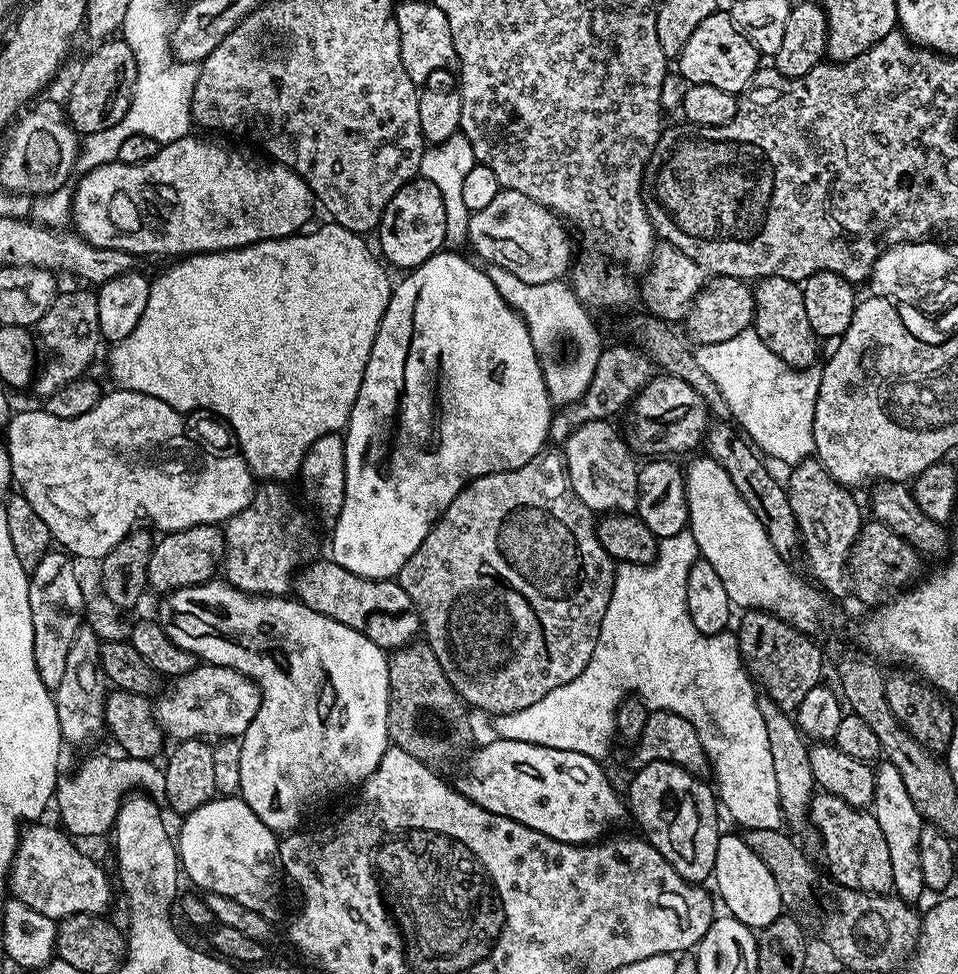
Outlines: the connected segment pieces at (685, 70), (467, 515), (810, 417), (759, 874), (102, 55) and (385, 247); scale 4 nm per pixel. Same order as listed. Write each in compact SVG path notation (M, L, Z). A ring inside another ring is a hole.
M717 10L710 14L710 18L702 18L702 22L698 22L686 46L682 46L678 57L678 72L689 84L718 86L718 90L740 94L752 83L758 71L756 59L756 47L744 37L731 15L727 11Z
M545 450L530 458L526 466L486 474L470 481L440 515L430 534L426 534L422 546L418 546L406 566L402 566L398 581L413 600L416 613L420 616L423 639L434 658L438 658L438 666L442 666L450 686L454 686L454 690L464 699L469 709L481 708L484 712L492 712L493 717L526 710L526 706L534 706L534 702L546 698L550 690L566 686L574 678L578 678L582 670L586 670L586 662L590 662L590 654L594 654L594 646L602 630L602 618L606 618L606 610L610 606L617 569L612 557L606 554L602 542L598 542L596 525L594 514L584 505L582 498L574 494L570 486L568 467L563 455L559 451Z
M755 330L726 342L701 344L695 353L698 366L706 370L710 384L720 391L725 406L732 411L731 419L765 457L773 456L795 466L815 453L814 410L820 385L819 367L791 368L764 345Z
M728 831L720 835L711 879L716 880L715 895L718 900L720 895L721 902L728 907L725 908L727 915L742 922L747 928L759 930L770 926L770 922L777 920L785 911L782 894L778 894L778 882L774 882L774 874L770 874L766 862L762 862L762 858L758 858L758 854L746 846L743 835L735 836Z
M109 38L97 43L96 48L84 60L84 65L76 72L72 85L68 88L66 111L68 120L77 133L101 132L114 122L122 122L122 114L132 101L132 91L136 81L136 59L123 38Z
M417 178L402 186L386 206L378 229L380 248L378 252L389 265L411 270L430 259L435 252L445 247L444 239L449 239L446 230L446 206L442 194L434 182Z

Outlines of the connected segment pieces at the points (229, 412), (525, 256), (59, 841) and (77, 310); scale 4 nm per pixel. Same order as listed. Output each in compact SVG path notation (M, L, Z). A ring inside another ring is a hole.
M327 223L313 232L284 236L281 240L263 240L247 248L226 252L193 254L169 263L172 265L150 283L150 298L146 298L146 310L142 310L138 326L134 326L126 338L115 341L111 345L112 353L108 356L108 368L123 391L150 394L166 402L166 406L177 408L181 414L196 414L203 410L219 417L230 429L238 445L239 455L248 461L249 468L257 477L268 482L288 482L291 476L293 479L299 473L302 458L310 446L314 446L318 438L331 432L340 432L347 425L354 398L358 398L358 390L366 374L366 362L370 358L382 314L386 314L386 306L392 297L393 281L388 281L384 273L385 265L378 259L377 253L373 249L372 253L364 245L365 237L348 233L341 224Z
M501 188L483 210L469 215L466 239L481 256L481 261L488 260L489 265L508 270L524 282L542 283L559 280L569 271L574 259L574 244L568 241L567 231L565 221L534 202L534 198L518 194L518 190Z
M38 822L21 833L13 868L9 872L11 897L57 922L78 913L103 915L112 898L105 870L76 848L65 831L56 828Z
M80 286L77 292L61 291L50 310L42 314L38 325L38 340L43 351L44 348L48 351L48 365L45 368L43 365L34 377L37 397L43 398L66 386L66 382L81 379L87 373L84 371L91 366L100 344L102 345L96 292L84 286Z

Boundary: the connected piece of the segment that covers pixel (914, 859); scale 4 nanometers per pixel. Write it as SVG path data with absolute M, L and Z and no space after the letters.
M887 762L875 765L876 777L874 778L874 798L871 807L886 837L886 847L890 849L890 871L894 873L892 886L895 895L905 900L907 904L915 905L920 895L925 895L926 889L922 878L922 854L920 853L920 839L926 823L920 811L914 806L906 786L902 782L902 774L898 774L898 766Z

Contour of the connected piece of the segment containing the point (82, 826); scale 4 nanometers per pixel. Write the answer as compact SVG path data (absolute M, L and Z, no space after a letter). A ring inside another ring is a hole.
M102 754L88 759L74 774L57 779L54 806L58 808L65 831L78 836L98 836L115 827L117 811L131 790L141 790L158 802L165 801L163 769L152 760L134 759L122 754Z

